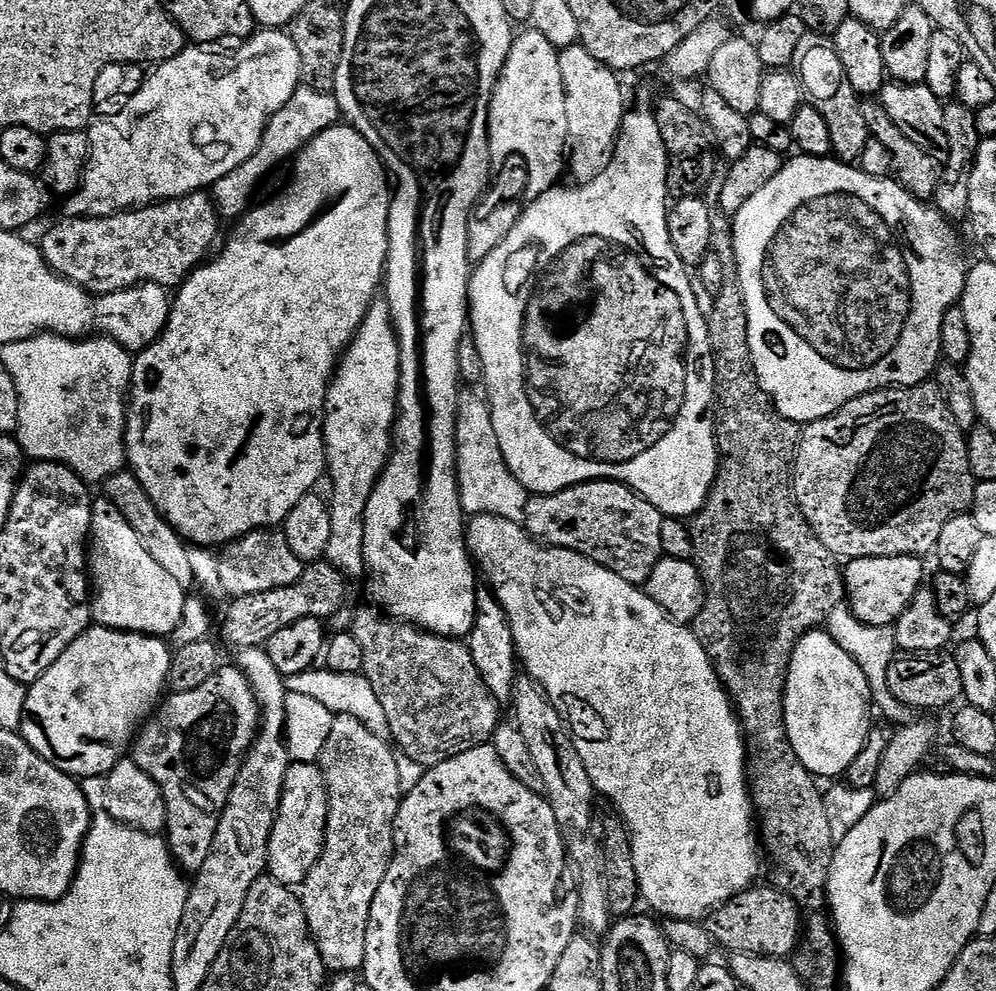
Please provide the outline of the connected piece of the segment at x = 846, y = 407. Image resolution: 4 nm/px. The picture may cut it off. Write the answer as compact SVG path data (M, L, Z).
M925 382L922 384L909 384L907 386L885 386L875 389L866 394L862 394L858 398L854 398L849 404L843 404L839 410L832 416L823 416L821 420L811 421L803 429L802 439L800 442L800 451L798 453L797 466L794 470L794 487L796 489L796 499L800 501L800 509L804 511L804 517L810 522L810 526L816 531L816 537L828 547L832 552L835 552L840 558L855 558L858 556L920 556L924 552L932 552L935 549L937 542L940 540L942 534L942 526L946 526L946 522L950 522L950 518L954 518L960 512L967 512L973 507L977 479L972 474L972 467L970 466L970 458L968 457L968 437L965 429L961 428L960 424L953 416L950 406L948 405L948 397L944 395L939 383Z

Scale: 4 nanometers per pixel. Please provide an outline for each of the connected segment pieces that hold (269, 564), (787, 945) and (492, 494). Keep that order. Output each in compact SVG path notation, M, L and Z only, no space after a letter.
M262 528L258 532L246 534L240 540L234 540L219 553L219 570L223 591L229 597L246 594L262 594L282 586L290 586L304 576L305 561L299 560L290 546L283 531Z
M753 886L744 889L734 898L730 898L725 904L721 904L714 913L716 924L732 940L741 944L743 951L748 954L763 954L766 956L779 956L781 958L791 957L791 952L802 944L802 932L800 936L800 912L801 905L795 895L787 896L776 888L760 888Z
M472 400L463 405L461 409L462 421L458 426L458 468L460 471L460 486L462 502L467 511L472 514L489 514L505 516L508 520L519 521L523 517L530 499L529 489L524 487L519 476L512 470L512 465L503 450L500 449L500 439L496 436L494 422L492 421L492 409L487 403L480 400Z

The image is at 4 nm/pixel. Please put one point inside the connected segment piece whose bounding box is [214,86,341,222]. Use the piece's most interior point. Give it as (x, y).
(312, 111)

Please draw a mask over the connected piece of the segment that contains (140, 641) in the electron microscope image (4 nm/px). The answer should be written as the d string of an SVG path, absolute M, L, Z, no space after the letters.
M89 627L64 651L62 658L50 666L50 670L31 681L24 711L36 719L48 743L47 751L66 766L67 771L77 778L103 777L129 755L142 725L161 703L170 684L173 659L174 652L167 639L122 628Z

